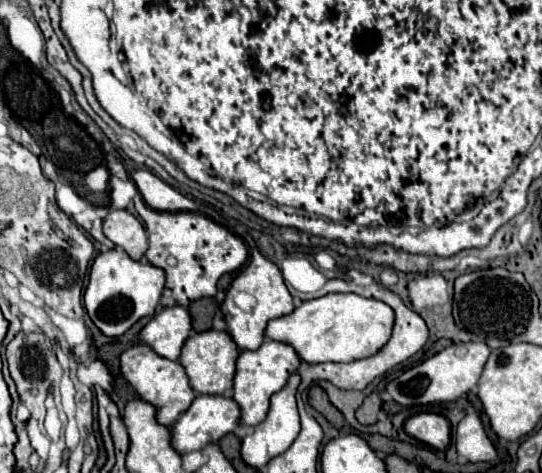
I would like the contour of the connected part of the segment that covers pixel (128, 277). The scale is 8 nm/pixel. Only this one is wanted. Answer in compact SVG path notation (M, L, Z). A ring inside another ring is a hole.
M122 248L102 252L94 258L90 268L90 280L84 290L84 306L90 320L102 330L102 334L116 338L122 336L140 318L152 316L164 290L164 272L152 268L152 264L132 260Z

